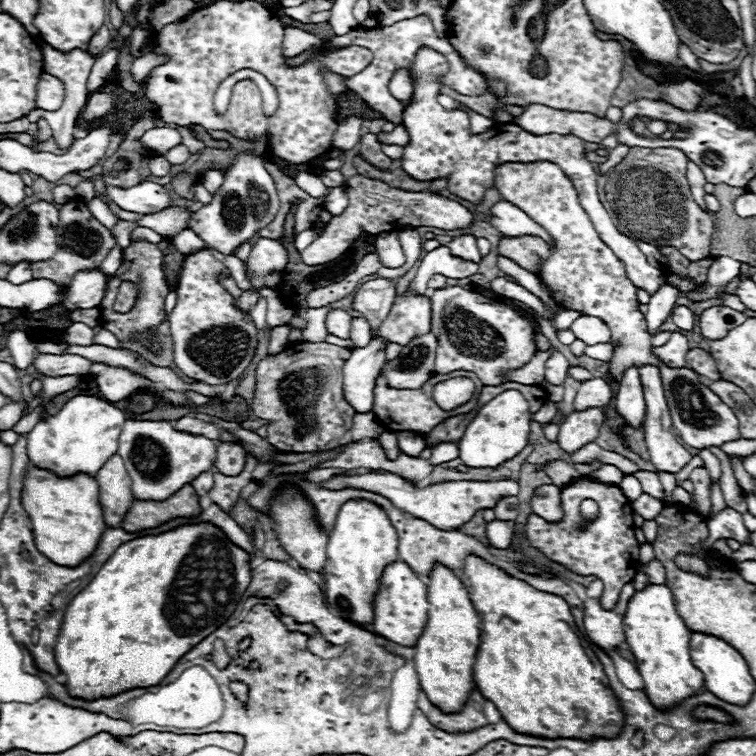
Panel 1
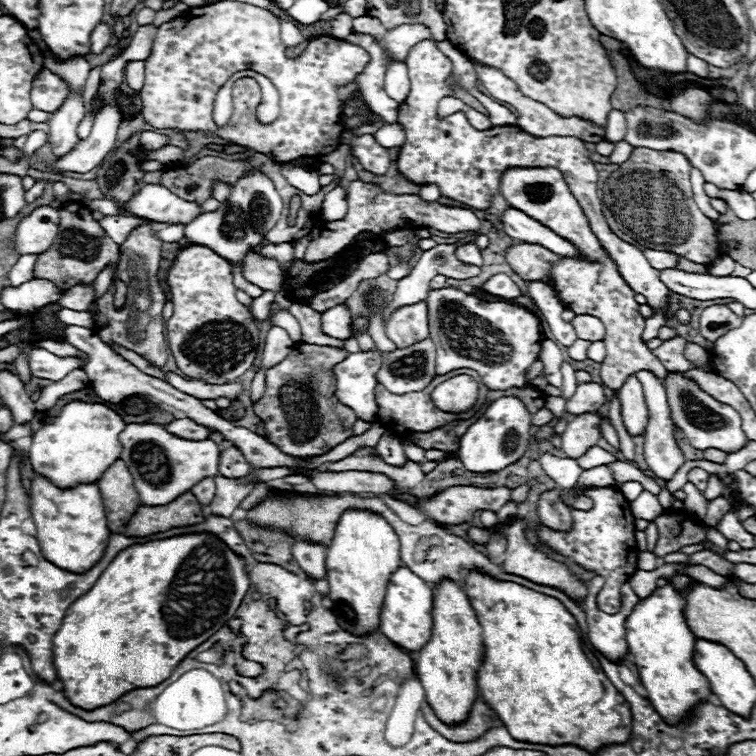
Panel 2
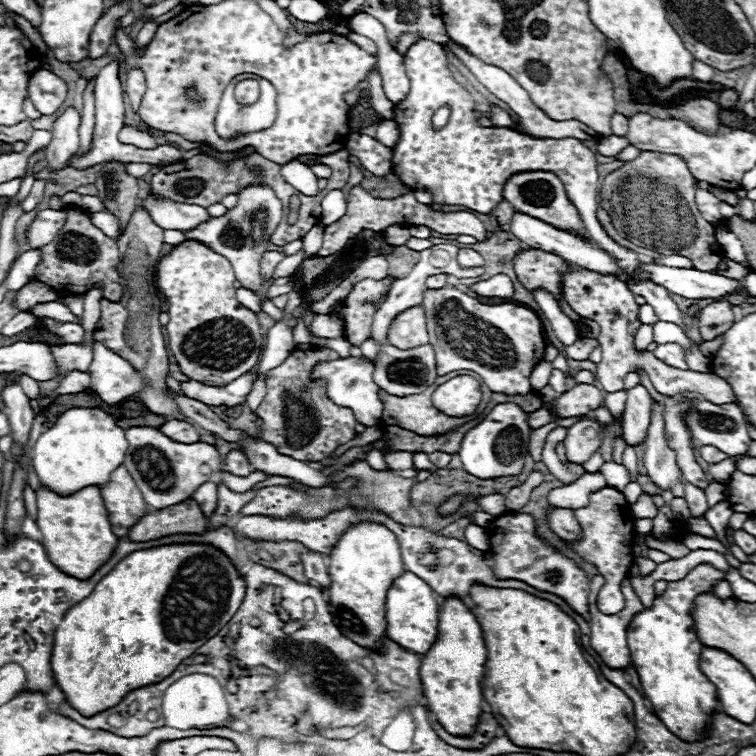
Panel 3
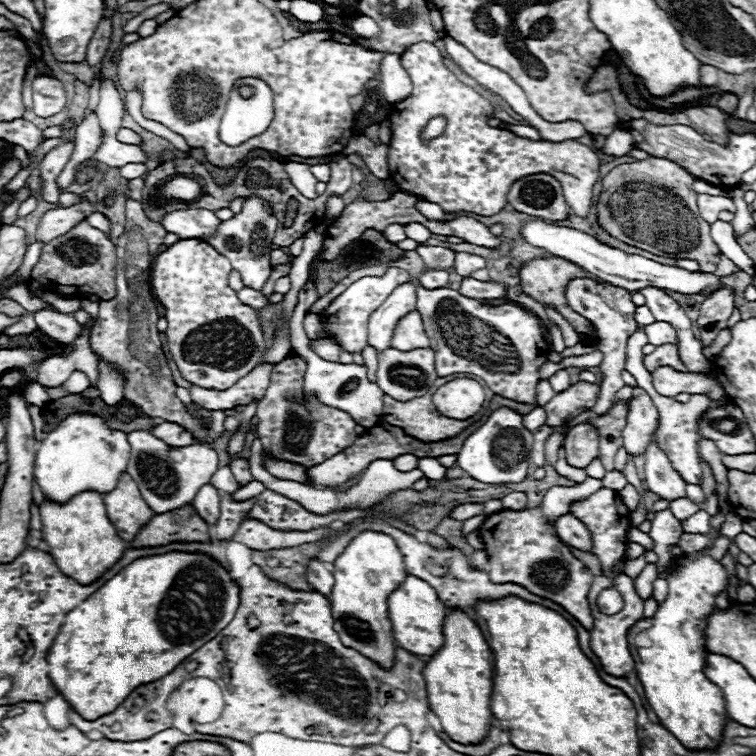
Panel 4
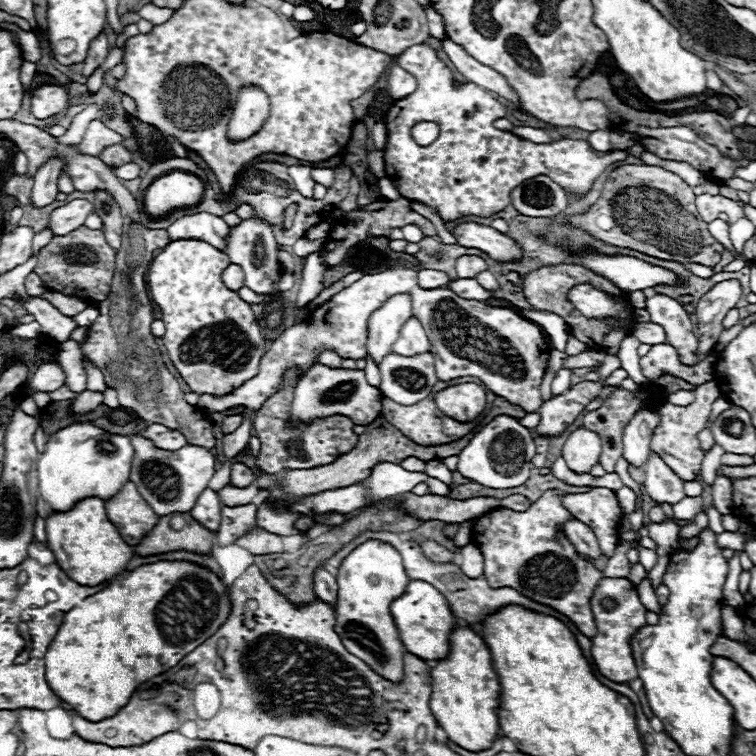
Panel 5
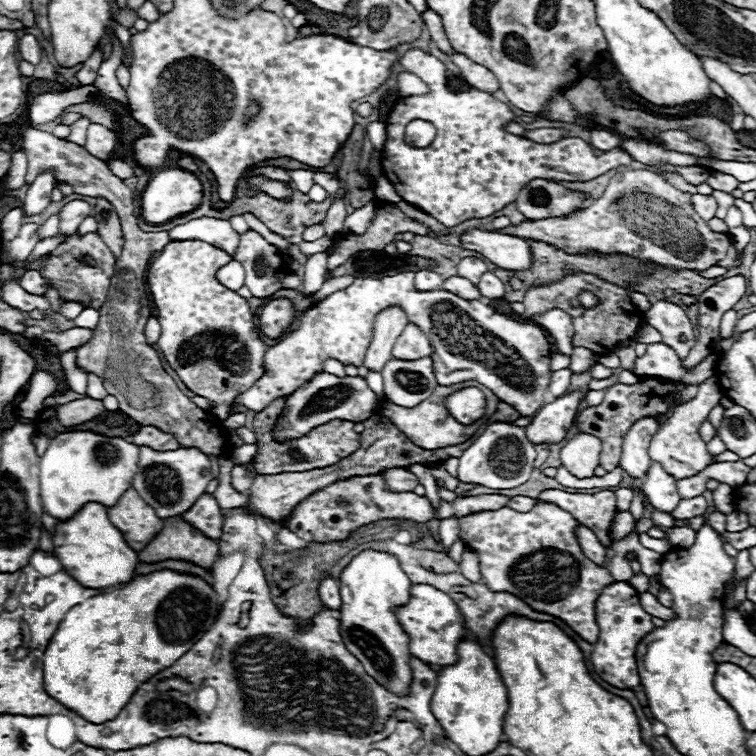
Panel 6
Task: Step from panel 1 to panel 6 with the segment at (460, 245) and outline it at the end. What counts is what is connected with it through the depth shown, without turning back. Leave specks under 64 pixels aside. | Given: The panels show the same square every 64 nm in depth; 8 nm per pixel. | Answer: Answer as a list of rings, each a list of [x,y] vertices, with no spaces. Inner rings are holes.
[[[462,258],[456,268],[458,268],[458,276],[472,280],[472,284],[478,284],[480,276],[486,272],[486,264],[478,258]]]

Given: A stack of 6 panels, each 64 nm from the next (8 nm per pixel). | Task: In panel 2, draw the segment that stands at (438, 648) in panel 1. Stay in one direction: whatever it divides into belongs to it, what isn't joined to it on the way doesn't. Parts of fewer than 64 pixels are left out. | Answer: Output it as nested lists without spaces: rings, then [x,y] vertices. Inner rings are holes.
[[[442,582],[436,588],[434,598],[434,628],[428,644],[418,652],[416,674],[426,692],[426,702],[434,714],[448,726],[466,722],[472,712],[472,706],[478,698],[476,676],[484,658],[482,644],[482,626],[476,618],[474,608],[470,606],[464,590],[454,582]]]

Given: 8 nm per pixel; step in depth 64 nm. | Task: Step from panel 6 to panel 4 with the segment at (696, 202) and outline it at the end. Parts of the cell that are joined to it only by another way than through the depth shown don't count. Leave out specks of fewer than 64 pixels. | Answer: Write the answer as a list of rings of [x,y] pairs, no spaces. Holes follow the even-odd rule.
[[[698,194],[698,210],[700,210],[700,216],[712,224],[718,220],[718,214],[722,210],[728,210],[728,212],[736,212],[736,206],[732,202],[732,198],[714,198],[714,196],[708,196],[708,194]]]

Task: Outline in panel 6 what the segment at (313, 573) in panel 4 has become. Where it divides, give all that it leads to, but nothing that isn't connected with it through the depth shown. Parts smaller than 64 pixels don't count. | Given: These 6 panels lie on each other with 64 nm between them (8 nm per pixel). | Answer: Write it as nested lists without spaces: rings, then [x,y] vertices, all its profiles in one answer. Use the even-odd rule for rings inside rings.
[[[324,578],[322,580],[322,584],[320,584],[320,600],[330,610],[338,610],[342,606],[338,580],[334,580],[334,578]]]

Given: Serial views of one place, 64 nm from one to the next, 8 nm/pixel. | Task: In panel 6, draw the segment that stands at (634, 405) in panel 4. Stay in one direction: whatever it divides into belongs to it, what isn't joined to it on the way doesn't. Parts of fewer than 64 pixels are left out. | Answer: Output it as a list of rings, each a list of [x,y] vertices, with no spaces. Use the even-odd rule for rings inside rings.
[[[652,418],[638,420],[630,432],[624,436],[624,450],[622,450],[622,460],[620,468],[630,474],[632,478],[644,478],[648,468],[650,468],[650,456],[648,456],[648,444],[652,436],[658,430],[658,422]]]

